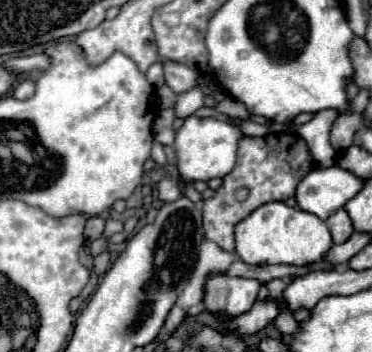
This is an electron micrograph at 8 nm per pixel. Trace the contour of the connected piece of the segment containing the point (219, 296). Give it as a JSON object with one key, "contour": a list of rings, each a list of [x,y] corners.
{"contour":[[[223,273],[211,275],[205,283],[205,307],[211,313],[225,313],[229,317],[249,311],[257,299],[261,283],[257,279],[225,277]]]}

